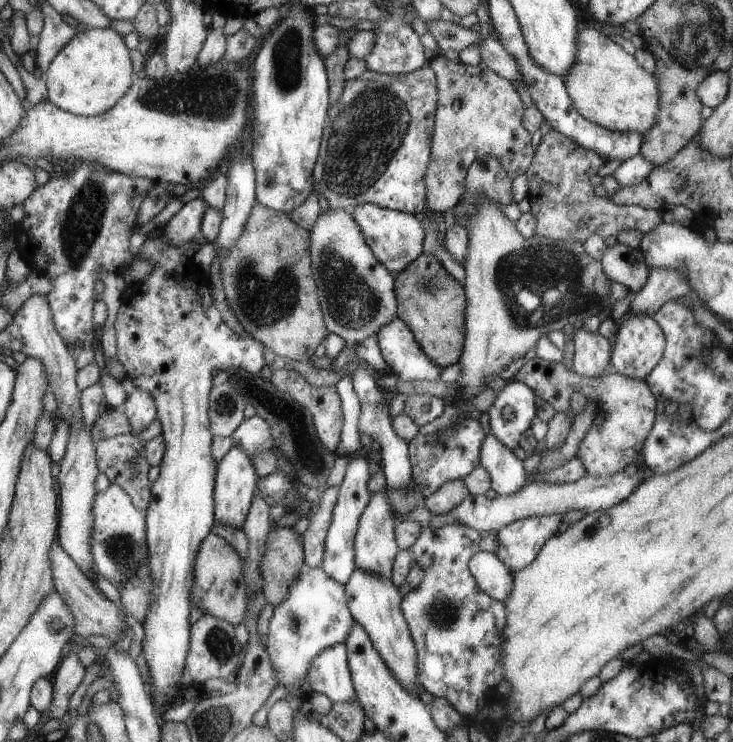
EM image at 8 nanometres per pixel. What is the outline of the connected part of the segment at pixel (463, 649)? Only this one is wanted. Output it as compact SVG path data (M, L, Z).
M430 522L420 525L420 534L409 551L413 562L422 568L424 577L402 596L401 610L417 650L418 679L424 690L433 697L447 699L460 715L467 718L468 714L478 714L485 706L485 702L481 702L485 692L493 688L504 674L500 642L506 626L506 608L504 603L492 599L480 589L470 569L470 561L475 554L481 551L494 553L497 550L497 533L476 531L453 522L439 529L433 529Z

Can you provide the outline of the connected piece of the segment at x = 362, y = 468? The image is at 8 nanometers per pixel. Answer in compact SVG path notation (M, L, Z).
M366 453L348 460L342 482L338 485L338 495L332 508L330 525L324 540L324 553L321 568L339 584L344 584L354 572L355 568L355 536L358 529L360 514L368 506L370 492L367 491L369 480L369 468L367 467Z

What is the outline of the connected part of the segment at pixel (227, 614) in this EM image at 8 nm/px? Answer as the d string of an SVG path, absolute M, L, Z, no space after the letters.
M210 532L197 549L195 564L192 566L192 588L190 605L216 619L233 626L243 622L246 616L246 584L239 556L220 535Z

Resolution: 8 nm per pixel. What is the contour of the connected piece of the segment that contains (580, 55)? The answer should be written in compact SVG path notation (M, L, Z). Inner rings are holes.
M583 27L576 34L576 61L570 66L563 78L568 97L572 99L572 105L581 116L593 124L605 127L610 131L628 133L635 131L640 135L647 130L655 121L659 110L659 82L657 78L643 72L637 66L637 62L623 52L623 48L612 42L607 35L593 28Z

